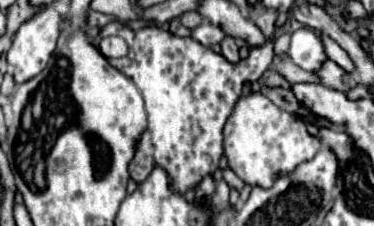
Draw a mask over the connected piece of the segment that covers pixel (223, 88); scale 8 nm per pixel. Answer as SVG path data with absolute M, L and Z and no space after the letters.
M111 21L103 27L103 33L113 33L127 43L133 43L129 45L129 53L121 59L111 59L111 65L135 81L147 111L147 129L141 133L135 145L135 157L129 163L131 179L141 183L147 179L153 165L161 165L173 179L173 189L185 193L219 167L225 121L231 115L235 101L241 97L243 83L257 81L271 65L271 41L253 49L247 59L233 65L199 41L177 37L155 25L133 31L119 21Z

